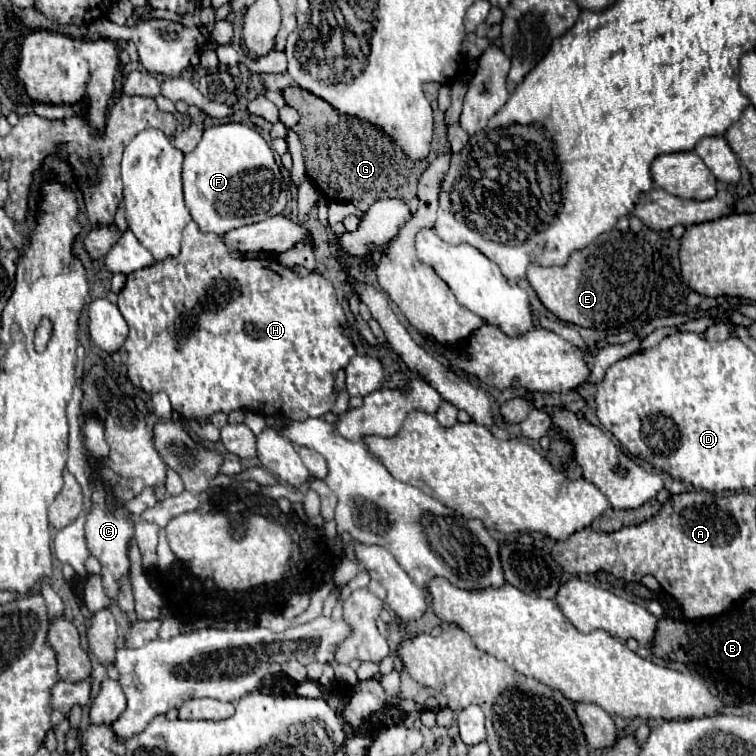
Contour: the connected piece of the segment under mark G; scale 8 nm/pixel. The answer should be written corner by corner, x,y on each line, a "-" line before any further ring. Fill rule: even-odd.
290,86
282,94
286,104
300,114
300,124
292,130
302,142
306,174
318,182
320,192
328,200
352,202
368,210
374,202
384,198
400,198
404,202
416,198
418,178
426,170
428,160
410,160
384,130
356,116
340,114
326,100
298,86

